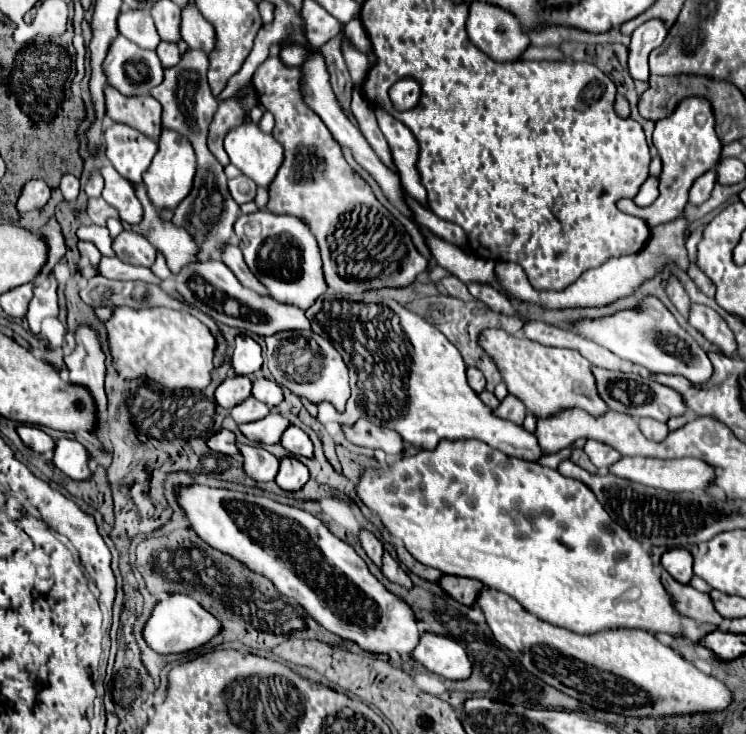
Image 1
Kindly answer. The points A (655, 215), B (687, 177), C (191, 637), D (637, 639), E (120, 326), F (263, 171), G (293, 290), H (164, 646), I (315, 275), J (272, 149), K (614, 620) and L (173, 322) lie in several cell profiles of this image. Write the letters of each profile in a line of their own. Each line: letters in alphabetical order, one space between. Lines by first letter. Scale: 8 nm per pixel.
A B
C H
D
E L
F J
G I
K

